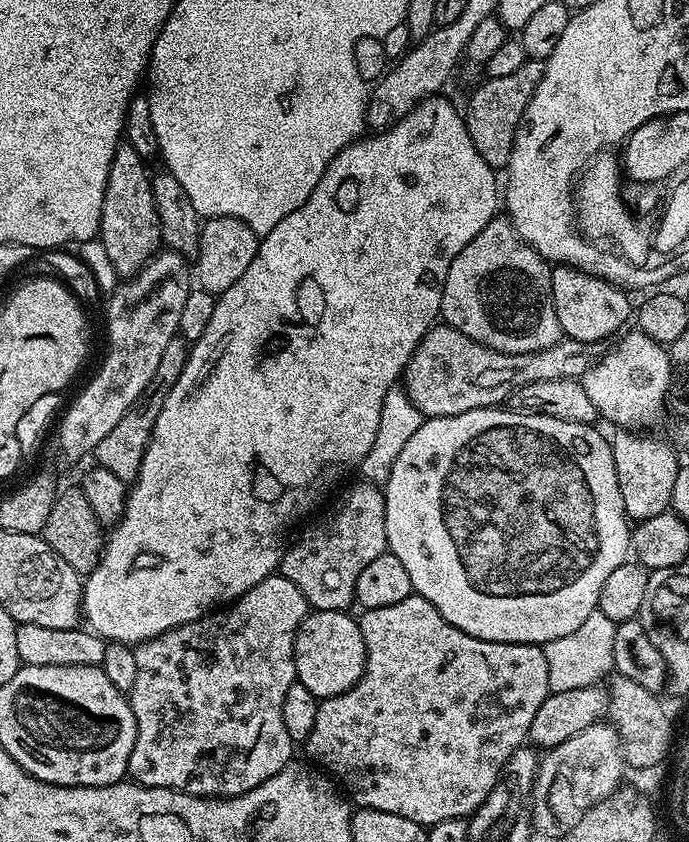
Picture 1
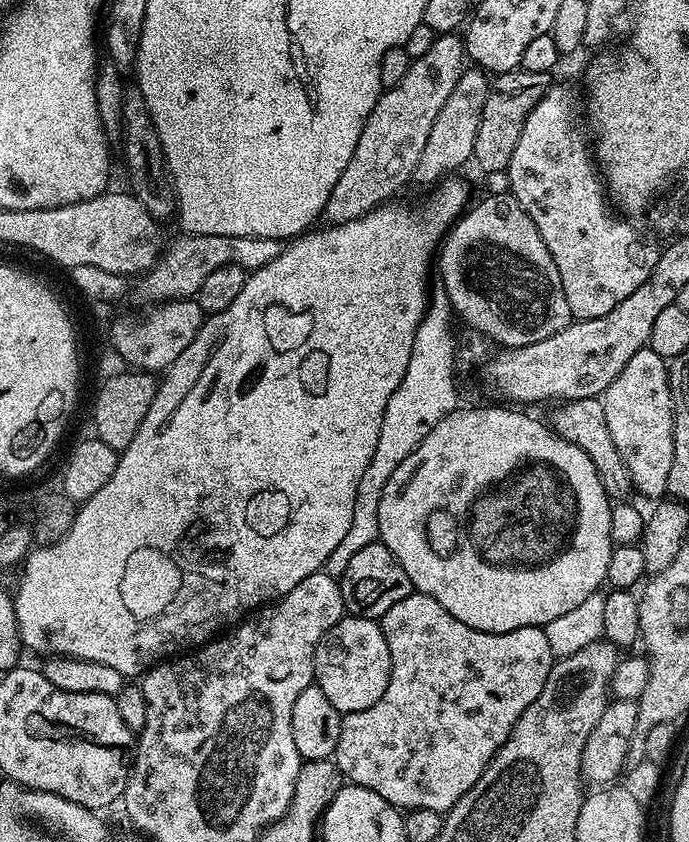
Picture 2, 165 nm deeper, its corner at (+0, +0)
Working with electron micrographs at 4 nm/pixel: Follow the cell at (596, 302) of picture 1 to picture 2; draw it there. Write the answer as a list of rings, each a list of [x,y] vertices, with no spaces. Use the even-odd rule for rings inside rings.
[[[553,83],[538,106],[530,110],[530,118],[526,118],[518,146],[514,146],[514,155],[510,157],[507,176],[512,183],[512,196],[518,198],[522,210],[526,210],[534,226],[538,226],[538,234],[542,234],[542,242],[546,242],[546,250],[550,250],[554,266],[558,266],[558,278],[562,278],[566,306],[570,306],[575,319],[589,320],[610,314],[610,310],[614,310],[618,302],[626,302],[626,298],[630,298],[630,294],[634,294],[634,290],[638,290],[638,286],[642,286],[642,282],[650,278],[661,249],[640,240],[639,230],[634,225],[619,220],[615,216],[617,213],[610,207],[606,184],[590,147],[582,100],[581,97],[580,100],[576,97],[576,92],[570,85]]]

